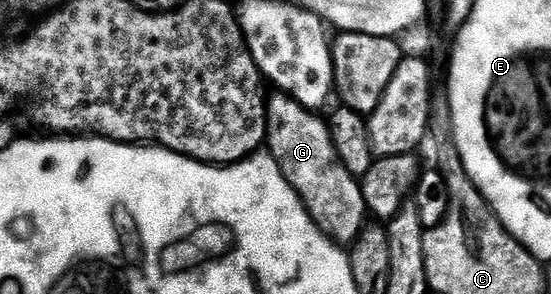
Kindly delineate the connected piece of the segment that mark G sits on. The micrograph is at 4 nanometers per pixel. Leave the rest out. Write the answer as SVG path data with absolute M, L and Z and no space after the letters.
M275 92L274 98L265 102L265 148L274 156L284 179L306 204L308 215L331 241L349 247L354 244L359 231L368 221L368 210L359 178L353 177L340 163L336 147L332 147L330 126L317 112L305 109L286 94Z

